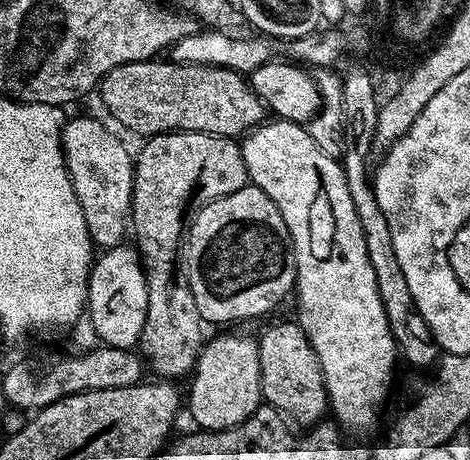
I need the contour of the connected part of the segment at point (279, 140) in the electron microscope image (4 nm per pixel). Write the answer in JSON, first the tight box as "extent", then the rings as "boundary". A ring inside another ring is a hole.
{"extent":[241,118,400,429],"boundary":[[[277,118],[259,124],[241,141],[241,145],[249,183],[264,190],[264,194],[276,202],[294,243],[296,278],[293,291],[296,296],[298,292],[296,322],[304,330],[308,342],[312,342],[312,350],[316,350],[316,358],[324,374],[329,411],[332,416],[334,412],[333,419],[343,429],[370,428],[378,420],[374,407],[384,403],[390,392],[390,383],[394,380],[394,359],[397,361],[400,353],[380,302],[376,270],[372,270],[372,262],[368,262],[364,230],[360,226],[360,218],[356,218],[356,206],[352,206],[341,163],[328,158],[328,154],[316,146],[303,125]]]}

